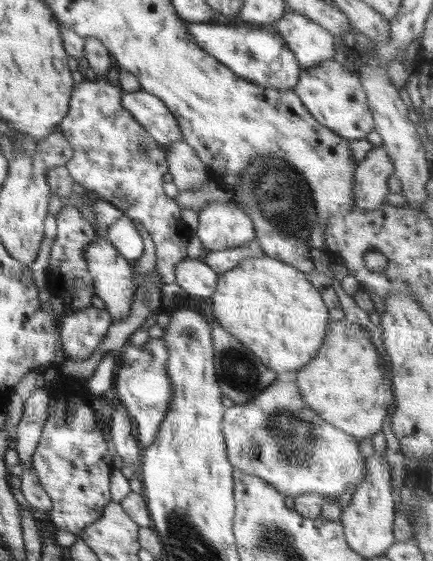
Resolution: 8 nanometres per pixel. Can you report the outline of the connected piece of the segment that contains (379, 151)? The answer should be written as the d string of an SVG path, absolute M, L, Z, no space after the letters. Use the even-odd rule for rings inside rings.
M383 147L373 148L355 168L352 198L361 211L381 207L388 195L387 179L394 175L395 167Z

